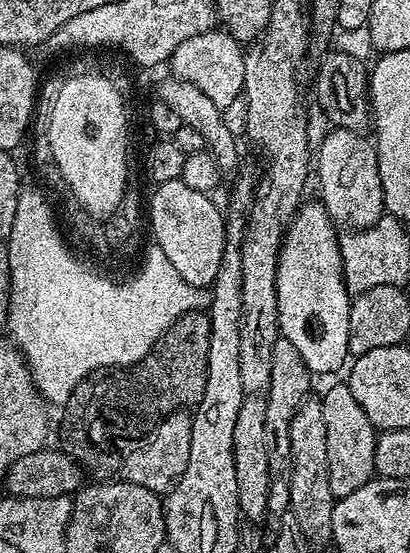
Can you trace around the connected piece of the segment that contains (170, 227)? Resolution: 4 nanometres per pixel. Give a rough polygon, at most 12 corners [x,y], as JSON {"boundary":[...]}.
{"boundary":[[182,179],[155,185],[154,244],[185,283],[214,285],[225,217]]}

